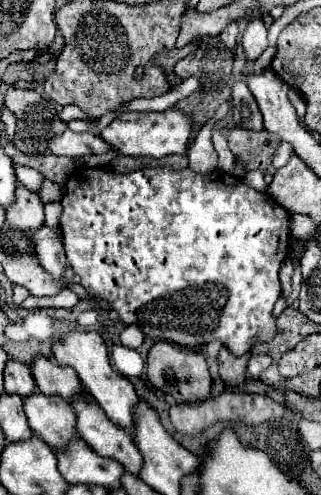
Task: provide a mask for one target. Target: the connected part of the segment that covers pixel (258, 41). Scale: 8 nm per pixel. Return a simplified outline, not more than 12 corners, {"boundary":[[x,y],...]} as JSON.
{"boundary":[[254,16],[246,24],[242,48],[246,68],[266,50],[268,30],[262,16]]}

